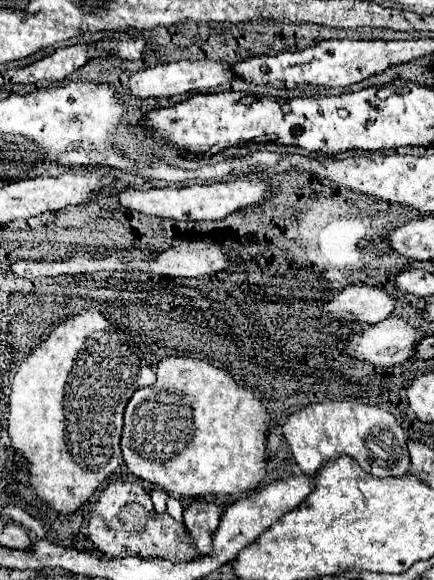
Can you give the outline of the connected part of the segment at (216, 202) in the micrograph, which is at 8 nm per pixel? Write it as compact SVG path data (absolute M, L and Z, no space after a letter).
M239 178L229 184L193 184L189 188L161 188L161 190L133 190L127 188L123 192L117 192L115 198L119 204L127 210L141 212L145 216L159 216L159 218L169 218L169 220L185 220L185 222L199 222L199 220L217 220L225 218L231 212L257 204L265 198L269 184L263 180L249 180L249 178Z

